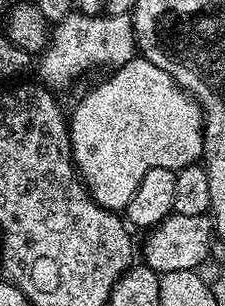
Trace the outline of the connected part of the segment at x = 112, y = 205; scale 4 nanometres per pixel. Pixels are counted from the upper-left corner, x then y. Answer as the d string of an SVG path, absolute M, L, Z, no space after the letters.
M135 57L106 75L109 76L98 87L91 88L78 101L73 115L71 111L68 116L69 144L73 150L73 164L77 166L77 174L85 180L85 185L89 188L89 194L92 195L100 207L105 207L108 211L121 213L124 212L125 206L131 201L131 197L135 197L135 189L139 189L139 181L143 181L143 177L147 177L147 173L151 173L151 169L171 169L179 172L185 166L196 164L202 158L205 150L205 120L201 118L201 106L192 99L189 93L184 91L163 69L159 69L159 65L151 65L151 61L147 61L143 57Z

